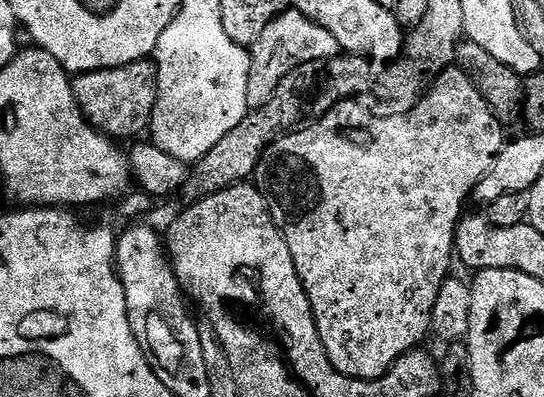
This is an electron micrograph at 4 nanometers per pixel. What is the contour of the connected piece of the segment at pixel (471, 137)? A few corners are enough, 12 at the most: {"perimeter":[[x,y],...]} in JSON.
{"perimeter":[[465,71],[355,98],[255,186],[322,345],[381,379],[429,338],[504,148]]}

